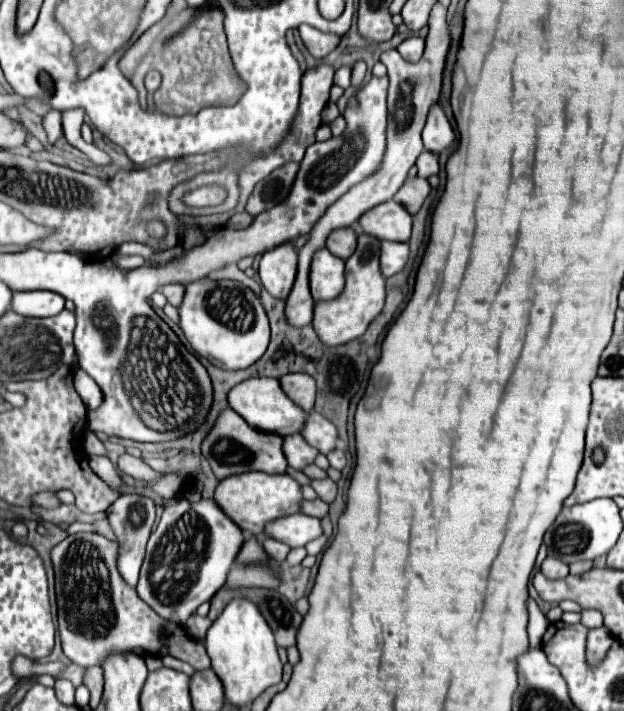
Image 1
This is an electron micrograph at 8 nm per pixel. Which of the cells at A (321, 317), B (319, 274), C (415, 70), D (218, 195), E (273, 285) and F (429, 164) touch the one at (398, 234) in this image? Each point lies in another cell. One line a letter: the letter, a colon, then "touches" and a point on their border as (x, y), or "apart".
A: touches (369, 233)
B: apart
C: touches (370, 208)
D: apart
E: apart
F: apart

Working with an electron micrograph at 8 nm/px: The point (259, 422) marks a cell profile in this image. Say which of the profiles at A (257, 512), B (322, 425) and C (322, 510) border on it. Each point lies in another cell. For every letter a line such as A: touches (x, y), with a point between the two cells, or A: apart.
A: apart
B: touches (304, 422)
C: apart

